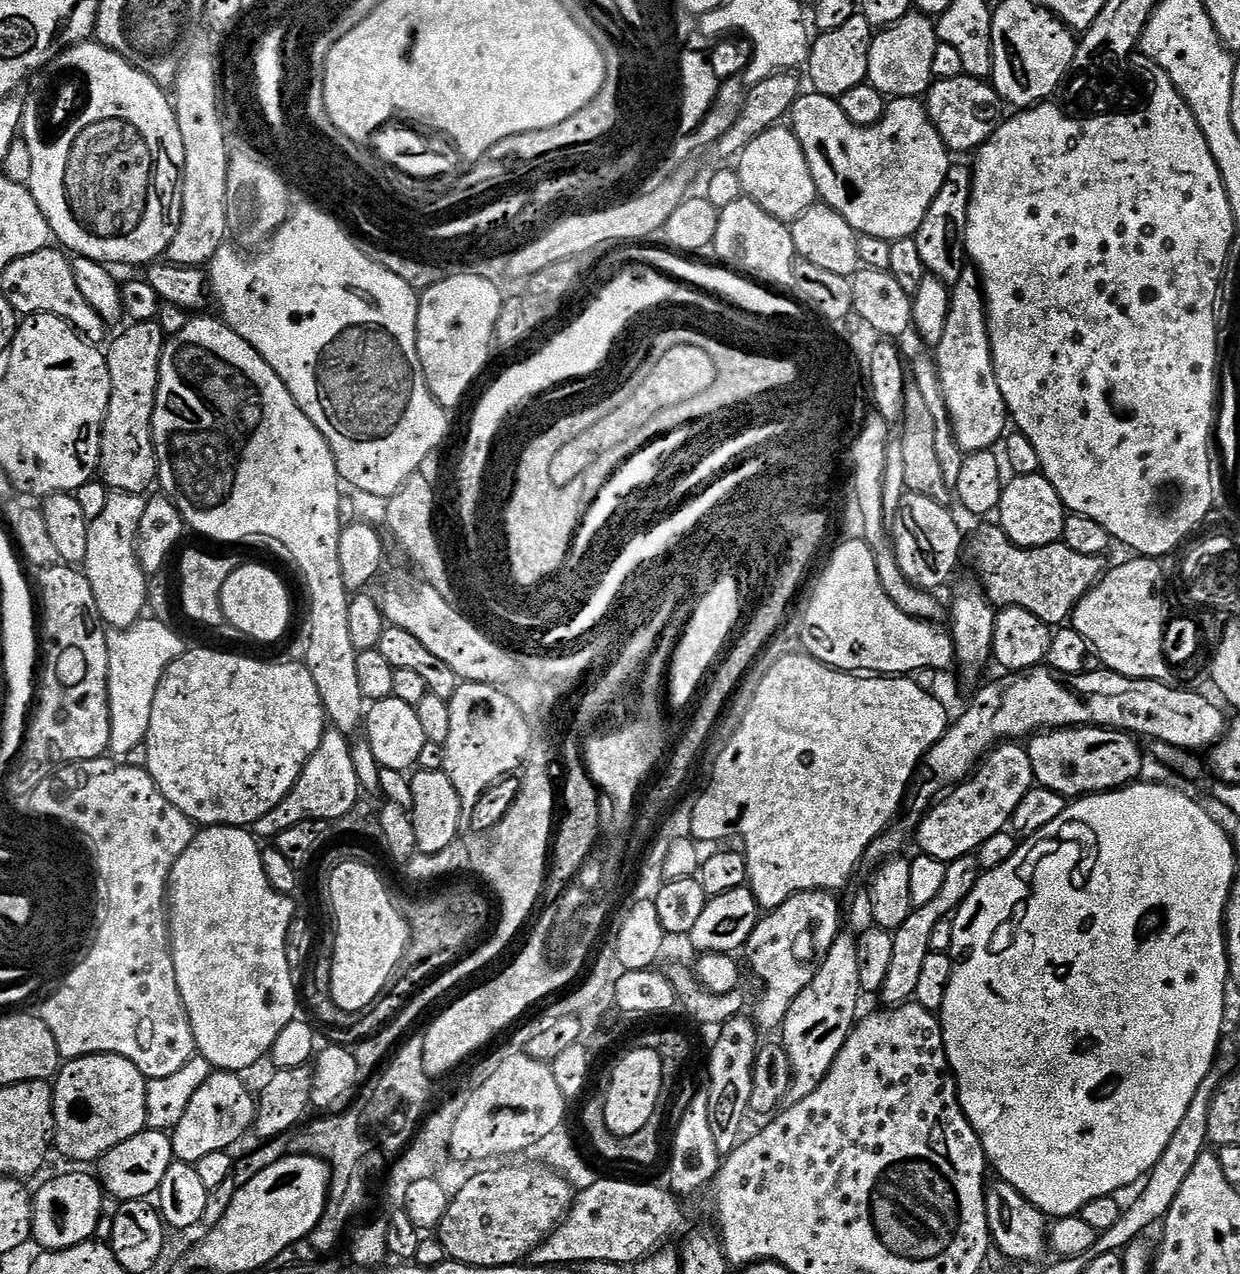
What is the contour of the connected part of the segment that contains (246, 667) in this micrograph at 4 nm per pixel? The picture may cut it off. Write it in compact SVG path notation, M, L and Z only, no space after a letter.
M196 648L185 651L184 655L168 665L166 674L154 694L154 710L150 710L150 730L146 741L148 748L148 761L146 767L154 778L158 790L166 794L166 798L186 818L190 818L197 826L227 826L229 828L243 828L255 826L262 814L270 814L286 794L298 782L306 762L318 750L318 742L322 742L326 731L326 717L324 703L318 694L318 686L310 674L307 663L300 664L267 664L264 660L251 660L248 656L239 656L236 652L219 652L216 648Z

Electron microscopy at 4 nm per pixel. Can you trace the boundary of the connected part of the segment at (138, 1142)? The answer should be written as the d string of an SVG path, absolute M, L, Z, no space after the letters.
M145 1130L134 1138L126 1138L126 1142L100 1157L98 1179L105 1193L115 1200L148 1200L159 1193L162 1178L166 1178L166 1170L170 1170L172 1163L171 1135L164 1130Z

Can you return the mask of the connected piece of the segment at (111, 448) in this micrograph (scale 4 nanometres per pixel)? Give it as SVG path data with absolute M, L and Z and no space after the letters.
M156 320L132 322L127 326L129 328L106 348L112 393L100 435L98 472L109 489L144 494L149 491L147 488L151 484L153 487L158 476L156 447L152 441L152 419L166 333Z

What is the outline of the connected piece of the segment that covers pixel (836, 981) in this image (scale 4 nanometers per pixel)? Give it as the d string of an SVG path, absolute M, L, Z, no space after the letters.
M842 932L836 936L830 950L817 965L814 978L810 978L810 986L806 986L806 990L802 990L802 994L794 998L782 1025L782 1043L786 1054L790 1054L792 1067L792 1081L784 1099L785 1105L802 1102L806 1094L818 1090L830 1066L834 1066L838 1050L842 1050L846 1038L852 1033L852 1026L861 1011L860 999L862 993L856 939L852 934Z

